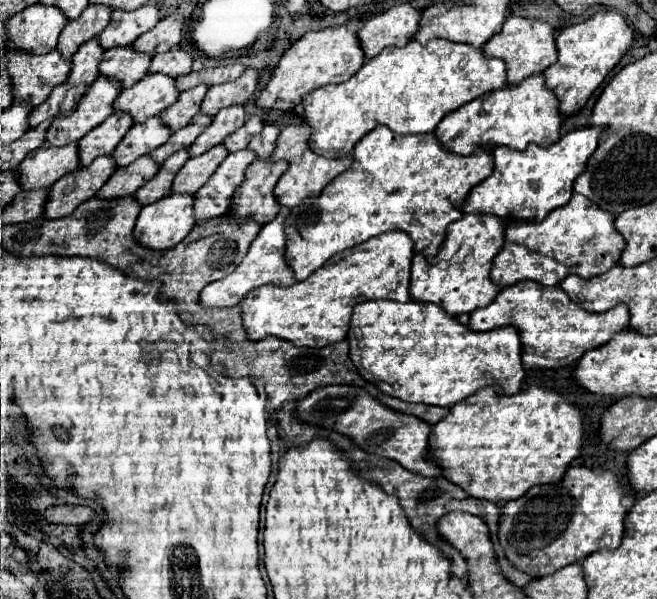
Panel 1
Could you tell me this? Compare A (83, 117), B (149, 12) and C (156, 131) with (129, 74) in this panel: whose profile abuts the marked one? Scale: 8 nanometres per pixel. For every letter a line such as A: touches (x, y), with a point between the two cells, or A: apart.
A: touches (113, 78)
B: touches (118, 46)
C: apart

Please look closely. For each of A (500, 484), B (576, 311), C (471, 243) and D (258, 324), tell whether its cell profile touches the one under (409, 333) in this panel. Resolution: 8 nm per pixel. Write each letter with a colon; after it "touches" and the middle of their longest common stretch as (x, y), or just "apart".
A: touches (488, 386)
B: touches (502, 326)
C: touches (436, 303)
D: touches (367, 300)

